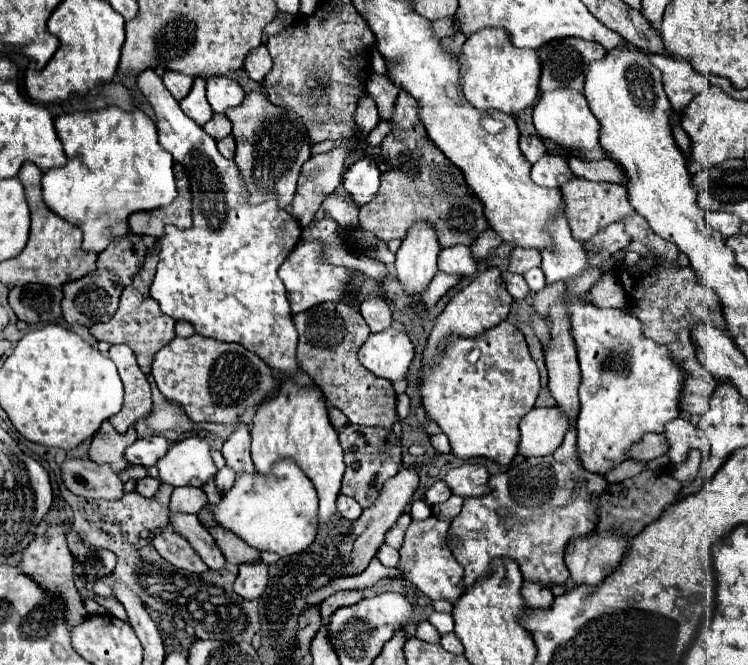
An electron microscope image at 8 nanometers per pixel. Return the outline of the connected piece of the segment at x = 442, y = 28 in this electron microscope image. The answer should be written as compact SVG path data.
M456 18L438 19L432 23L432 28L438 38L452 36L460 29L460 23Z

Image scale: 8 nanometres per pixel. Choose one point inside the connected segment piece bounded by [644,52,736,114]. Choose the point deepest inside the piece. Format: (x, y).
(681, 82)

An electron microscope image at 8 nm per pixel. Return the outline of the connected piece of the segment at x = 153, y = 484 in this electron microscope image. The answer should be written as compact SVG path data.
M146 476L146 478L142 478L142 480L136 482L136 492L140 496L144 496L144 498L154 498L156 492L158 492L158 486L160 486L160 480Z

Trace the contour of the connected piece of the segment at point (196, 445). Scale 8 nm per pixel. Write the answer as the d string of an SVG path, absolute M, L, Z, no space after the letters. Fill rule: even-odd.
M192 436L168 446L168 452L156 462L160 480L170 486L202 486L216 474L210 446Z

